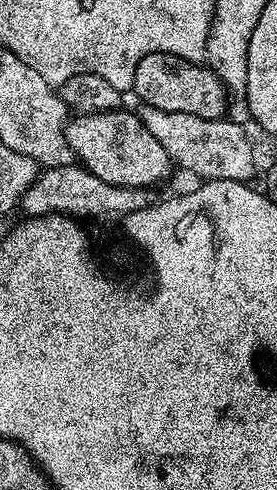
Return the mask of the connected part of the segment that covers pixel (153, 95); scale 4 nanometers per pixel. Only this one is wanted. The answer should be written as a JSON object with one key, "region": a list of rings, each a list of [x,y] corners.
{"region":[[[168,53],[145,55],[145,59],[137,63],[133,93],[140,97],[143,105],[152,105],[166,113],[197,115],[206,121],[220,120],[229,104],[221,79],[206,64],[186,61]]]}

